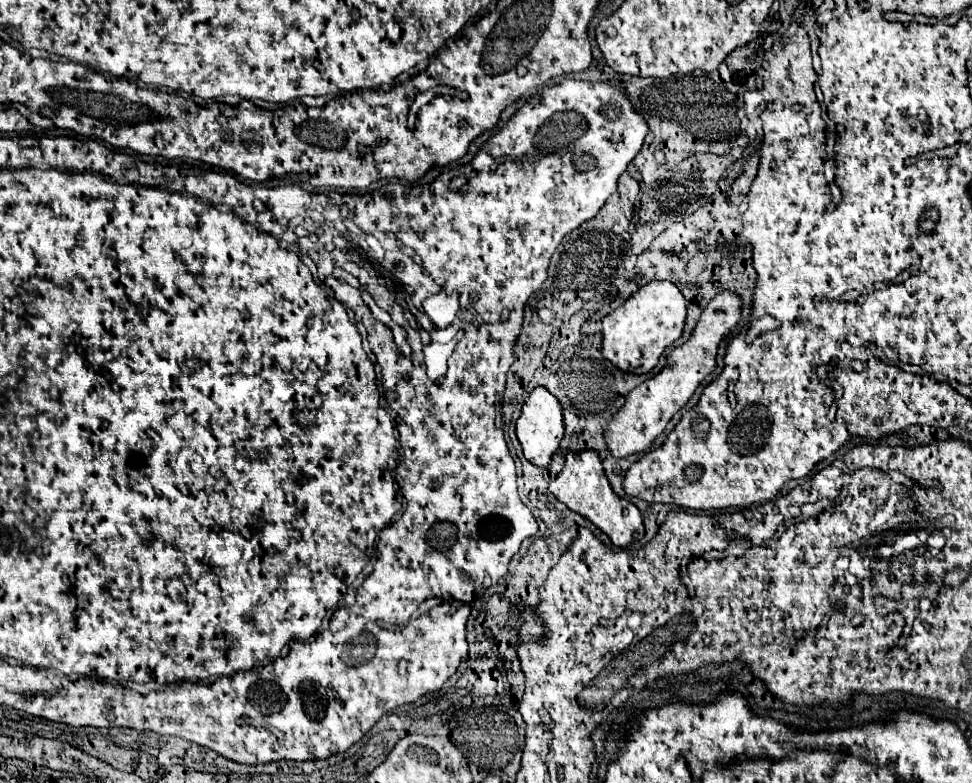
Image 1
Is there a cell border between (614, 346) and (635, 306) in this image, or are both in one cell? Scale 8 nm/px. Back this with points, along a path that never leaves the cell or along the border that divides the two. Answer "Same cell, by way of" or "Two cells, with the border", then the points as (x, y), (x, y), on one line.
Same cell, by way of (623, 328)

